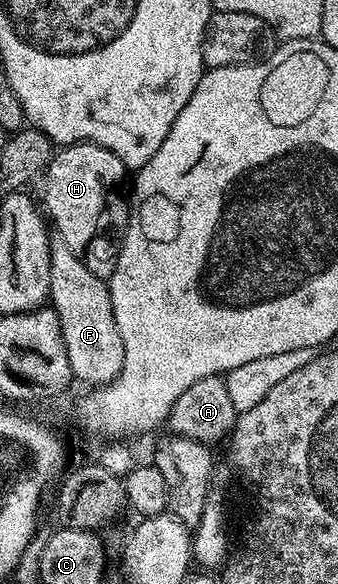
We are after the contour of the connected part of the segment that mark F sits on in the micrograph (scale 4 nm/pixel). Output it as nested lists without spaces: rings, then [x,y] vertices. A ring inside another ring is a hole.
[[[57,237],[51,241],[51,294],[50,306],[55,308],[57,317],[61,321],[61,337],[65,337],[65,353],[69,353],[71,374],[76,380],[91,383],[92,388],[111,383],[121,373],[123,368],[123,346],[121,333],[117,329],[117,321],[113,317],[113,305],[108,284],[99,279],[84,265],[82,259]]]

